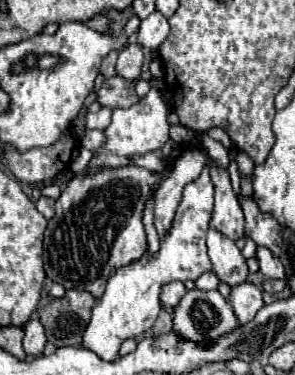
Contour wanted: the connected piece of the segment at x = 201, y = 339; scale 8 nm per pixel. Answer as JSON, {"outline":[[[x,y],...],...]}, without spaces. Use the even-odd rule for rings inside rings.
{"outline":[[[190,289],[174,309],[174,333],[184,339],[192,341],[200,347],[212,347],[220,337],[232,333],[236,327],[236,317],[226,299],[218,291],[200,291],[200,289]]]}

